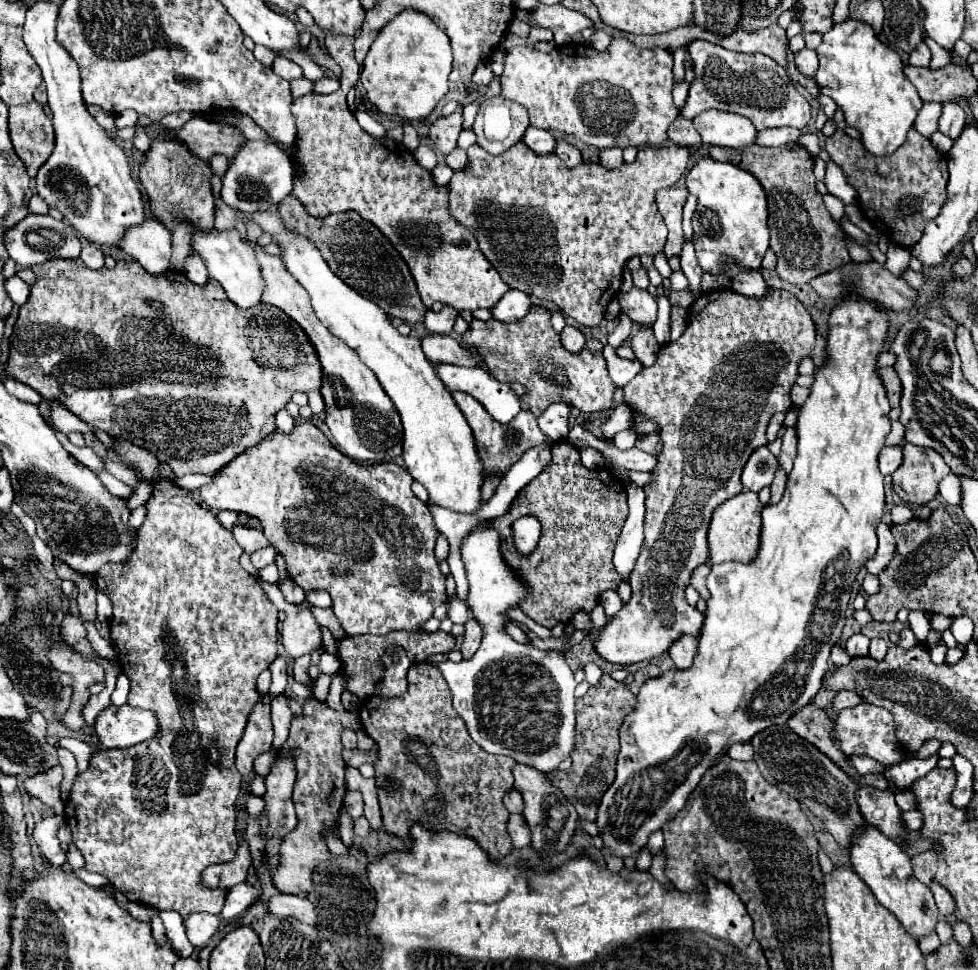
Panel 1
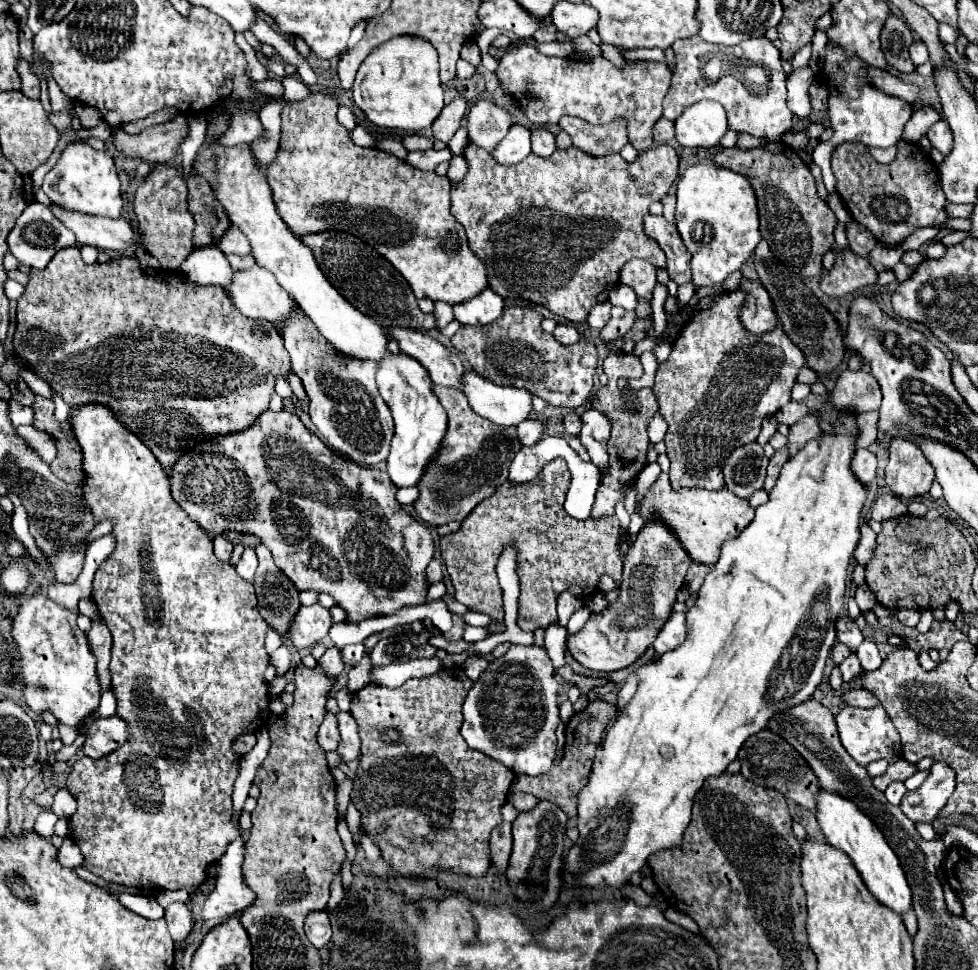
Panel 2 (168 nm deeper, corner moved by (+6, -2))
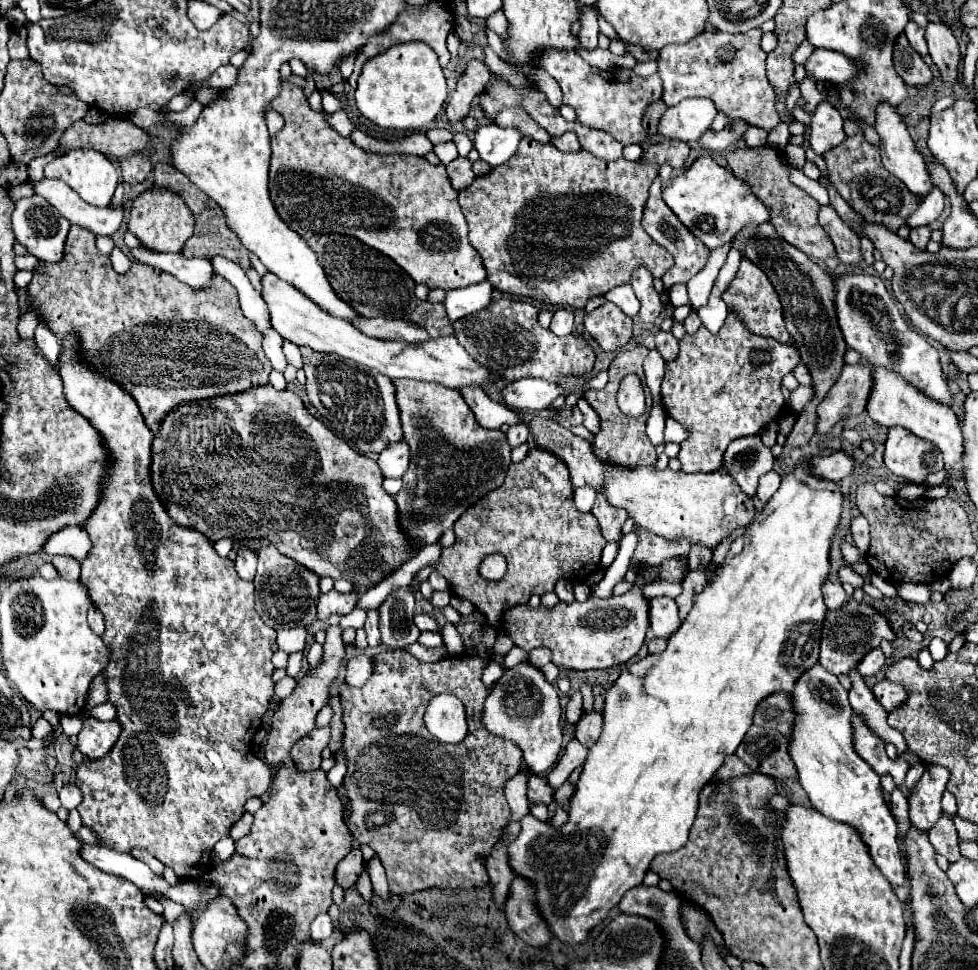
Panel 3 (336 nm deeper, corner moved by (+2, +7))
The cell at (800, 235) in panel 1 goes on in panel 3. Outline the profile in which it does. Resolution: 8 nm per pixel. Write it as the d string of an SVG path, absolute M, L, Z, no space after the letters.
M772 147L734 149L734 151L726 153L726 161L730 163L732 173L750 185L752 195L756 195L756 199L760 199L768 207L770 223L776 227L776 231L784 239L788 239L790 245L794 245L796 249L804 251L806 255L822 259L822 261L836 255L832 241L828 239L828 235L822 231L822 227L818 223L820 203L816 199L812 199L810 195L806 195L806 191L802 191L800 187L790 183L788 169L786 169L786 157L780 151L776 151Z

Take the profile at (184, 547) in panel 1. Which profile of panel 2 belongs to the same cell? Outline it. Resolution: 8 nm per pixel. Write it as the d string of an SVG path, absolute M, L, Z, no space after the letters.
M88 404L72 412L72 428L76 434L78 444L82 446L84 454L84 472L86 472L86 500L92 508L98 522L112 518L114 520L114 536L118 540L116 550L108 560L100 564L94 576L94 588L92 598L98 606L98 612L106 626L112 632L112 662L110 662L110 674L112 674L112 690L118 700L116 714L128 722L130 738L128 742L118 748L116 752L92 760L88 756L74 762L72 774L68 776L68 790L76 798L78 808L68 820L68 832L74 844L84 854L84 868L92 874L100 876L106 882L132 888L142 892L144 896L152 896L160 890L178 890L182 886L202 884L206 880L206 870L212 862L220 860L224 856L228 844L240 836L240 830L232 822L232 784L238 774L238 762L240 758L232 754L232 740L244 732L256 732L260 726L266 726L270 720L270 708L268 708L268 686L264 682L264 670L268 668L268 652L264 648L264 638L268 632L268 622L258 612L258 600L252 582L240 580L234 566L224 564L216 558L212 548L212 538L182 512L182 508L172 500L172 490L168 486L168 472L158 464L158 460L152 456L152 452L140 444L140 440L128 432L114 416L112 412L102 404Z

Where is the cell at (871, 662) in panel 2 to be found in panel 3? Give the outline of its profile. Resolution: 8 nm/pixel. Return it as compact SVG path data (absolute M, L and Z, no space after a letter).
M872 649L872 651L860 661L858 671L860 671L862 677L872 677L872 675L876 675L884 665L886 665L884 653L882 653L880 649Z

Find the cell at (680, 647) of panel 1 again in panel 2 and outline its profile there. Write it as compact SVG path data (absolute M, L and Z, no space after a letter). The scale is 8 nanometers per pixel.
M672 614L670 620L664 624L664 628L660 630L660 634L656 636L652 648L658 654L664 654L668 650L678 648L682 642L686 640L686 616L684 614Z

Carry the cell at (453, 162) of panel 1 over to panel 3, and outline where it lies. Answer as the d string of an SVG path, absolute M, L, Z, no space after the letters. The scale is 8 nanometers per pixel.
M454 159L452 163L446 165L446 171L450 175L450 181L452 181L452 187L456 191L462 191L466 187L470 187L470 183L474 181L474 171L472 171L472 163L468 159Z

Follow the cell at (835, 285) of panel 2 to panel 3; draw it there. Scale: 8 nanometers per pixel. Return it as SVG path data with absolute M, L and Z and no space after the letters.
M828 205L828 207L820 207L818 211L818 221L822 225L822 229L830 235L838 259L846 265L856 265L862 261L862 253L860 253L860 237L840 219L840 215Z

